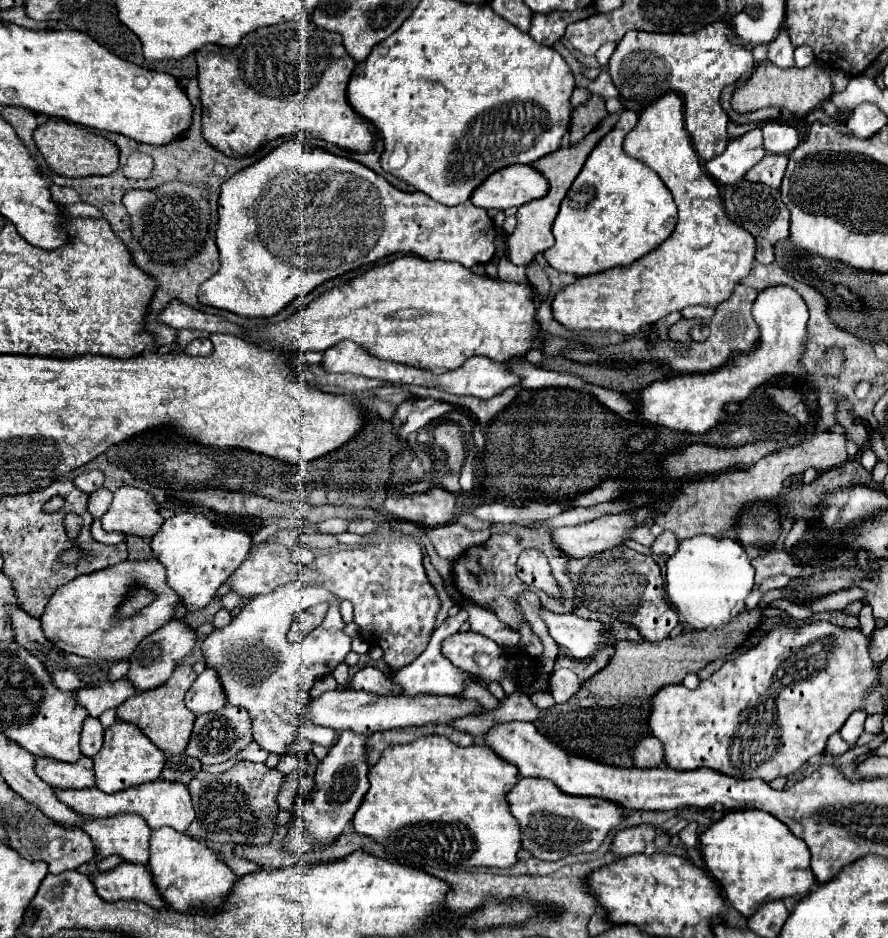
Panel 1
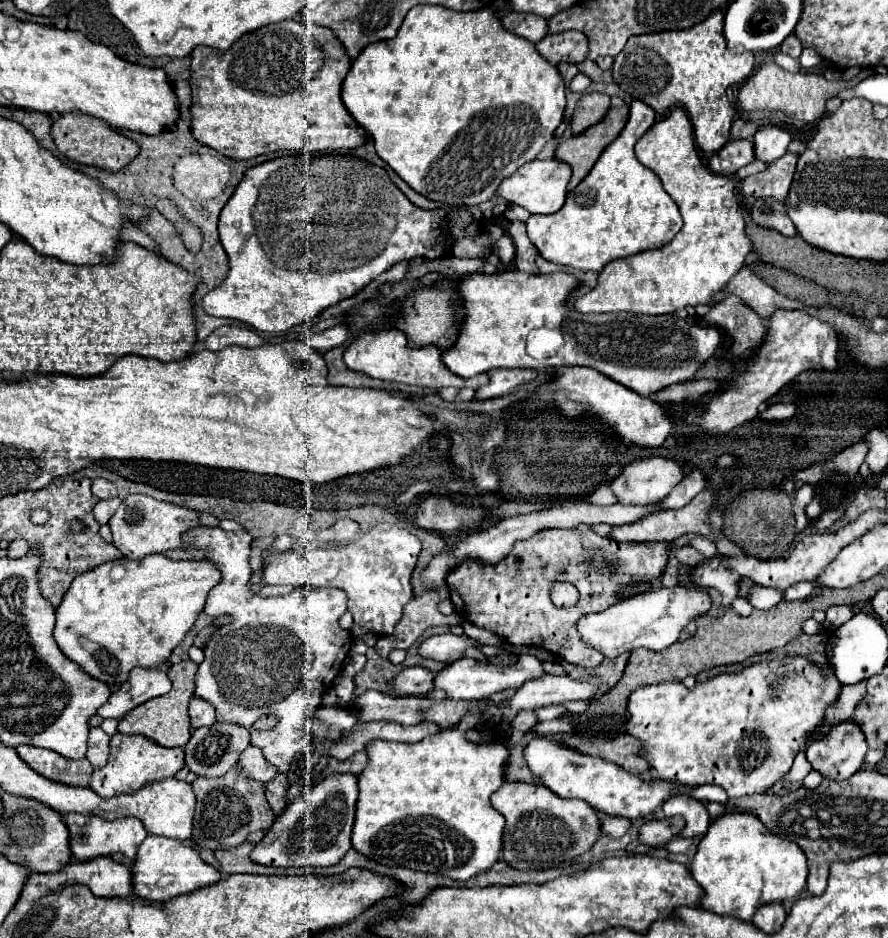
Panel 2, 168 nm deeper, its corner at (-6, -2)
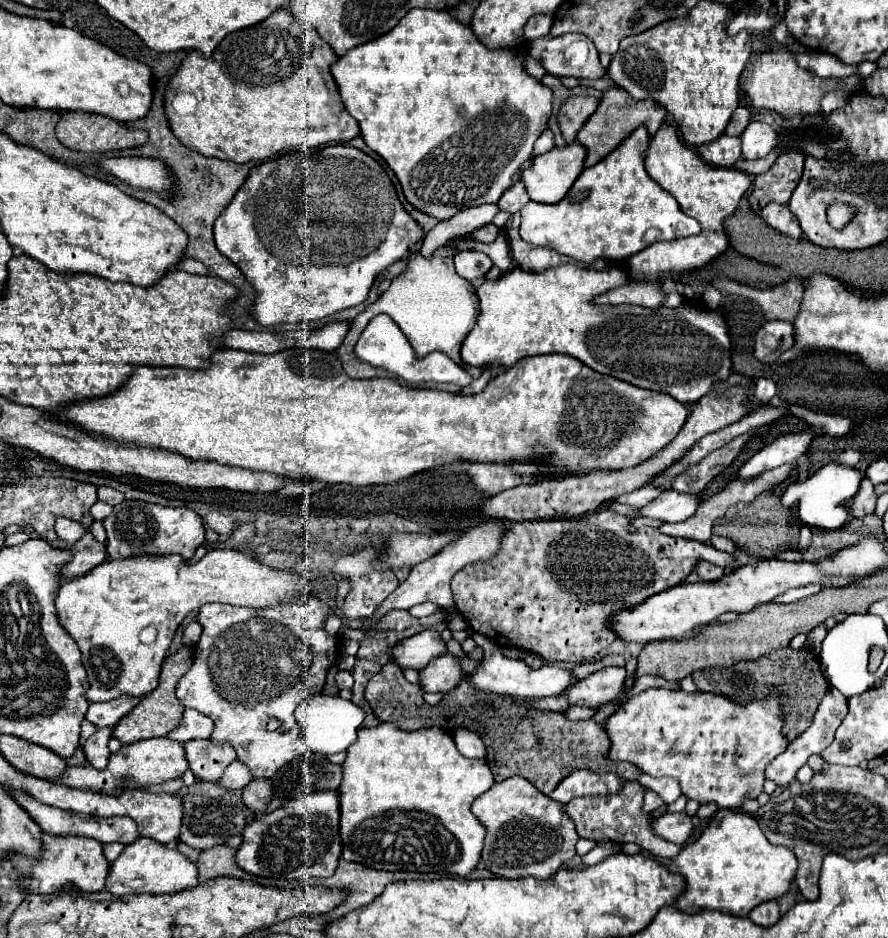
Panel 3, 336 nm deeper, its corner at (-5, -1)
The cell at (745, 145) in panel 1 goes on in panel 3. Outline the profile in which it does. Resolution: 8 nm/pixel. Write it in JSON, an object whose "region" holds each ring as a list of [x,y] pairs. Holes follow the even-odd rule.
{"region":[[[721,135],[711,143],[699,145],[697,147],[699,155],[717,167],[733,167],[735,161],[741,159],[741,139],[739,137],[729,137]]]}

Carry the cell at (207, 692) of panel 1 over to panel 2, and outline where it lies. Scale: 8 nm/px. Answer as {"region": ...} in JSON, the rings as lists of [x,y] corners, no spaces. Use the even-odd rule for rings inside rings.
{"region":[[[200,698],[190,700],[188,714],[190,714],[190,720],[192,720],[192,728],[212,726],[216,722],[216,708],[210,702],[204,702]]]}

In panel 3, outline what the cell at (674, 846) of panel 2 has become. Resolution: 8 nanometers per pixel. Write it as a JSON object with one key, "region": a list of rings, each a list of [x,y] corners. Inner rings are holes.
{"region":[[[627,781],[627,785],[623,785],[623,789],[615,793],[615,797],[575,797],[575,801],[569,801],[565,805],[565,813],[575,823],[575,829],[583,839],[591,839],[597,843],[637,843],[655,857],[671,859],[679,853],[679,847],[655,835],[653,829],[645,823],[647,815],[643,813],[643,793],[645,789],[637,781]]]}

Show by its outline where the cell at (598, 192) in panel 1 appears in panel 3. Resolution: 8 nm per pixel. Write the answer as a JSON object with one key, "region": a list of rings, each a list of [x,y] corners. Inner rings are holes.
{"region":[[[639,127],[633,131],[615,151],[611,151],[603,161],[599,161],[593,167],[587,167],[575,185],[569,189],[569,193],[555,205],[547,203],[535,203],[529,201],[521,209],[521,237],[535,245],[535,247],[551,247],[561,255],[567,255],[575,261],[593,263],[595,259],[609,259],[609,261],[623,261],[631,255],[639,253],[641,249],[653,245],[655,241],[669,241],[685,235],[695,235],[701,231],[699,223],[681,213],[679,203],[671,193],[667,193],[663,187],[659,187],[645,171],[645,151],[649,143],[649,133],[645,127]]]}

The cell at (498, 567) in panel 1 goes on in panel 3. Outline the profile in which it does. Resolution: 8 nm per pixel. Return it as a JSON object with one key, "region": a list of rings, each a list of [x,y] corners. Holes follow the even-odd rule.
{"region":[[[601,509],[597,513],[591,513],[587,517],[581,519],[547,519],[547,521],[521,521],[521,523],[507,523],[507,533],[505,539],[501,541],[499,553],[495,553],[495,557],[491,557],[491,561],[477,561],[471,565],[465,565],[461,571],[457,571],[451,579],[451,591],[455,597],[455,609],[467,619],[467,623],[471,625],[473,631],[489,637],[491,641],[495,641],[497,645],[513,645],[519,649],[527,649],[537,653],[539,657],[543,657],[547,663],[549,661],[567,661],[567,663],[585,663],[589,659],[593,659],[597,653],[601,653],[605,647],[609,647],[617,637],[615,633],[611,633],[611,629],[607,629],[607,617],[611,617],[611,613],[619,613],[619,609],[631,609],[631,605],[639,605],[639,601],[647,601],[647,597],[661,593],[663,589],[671,589],[679,583],[685,581],[685,577],[695,569],[697,561],[709,561],[713,565],[719,567],[735,567],[733,555],[717,551],[711,545],[703,545],[699,541],[691,541],[691,539],[675,539],[669,535],[659,533],[653,527],[641,527],[641,529],[633,529],[629,527],[631,519],[623,517],[611,509]]]}

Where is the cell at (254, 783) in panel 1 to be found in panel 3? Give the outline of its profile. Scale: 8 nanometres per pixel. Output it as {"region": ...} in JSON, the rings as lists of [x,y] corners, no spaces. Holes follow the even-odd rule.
{"region":[[[195,781],[189,787],[187,797],[183,799],[183,821],[181,821],[179,841],[203,851],[215,845],[223,845],[229,835],[241,835],[245,825],[251,821],[253,821],[253,811],[249,811],[243,805],[241,791],[229,791],[219,787],[217,783]]]}

